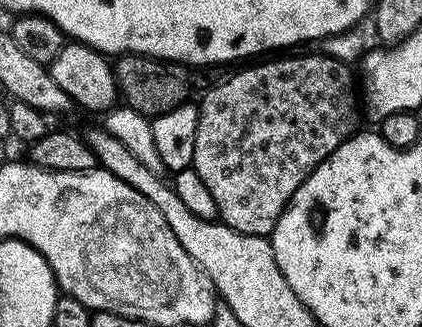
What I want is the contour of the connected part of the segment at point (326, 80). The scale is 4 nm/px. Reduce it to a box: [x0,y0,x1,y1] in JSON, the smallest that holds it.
[191,52,361,238]

